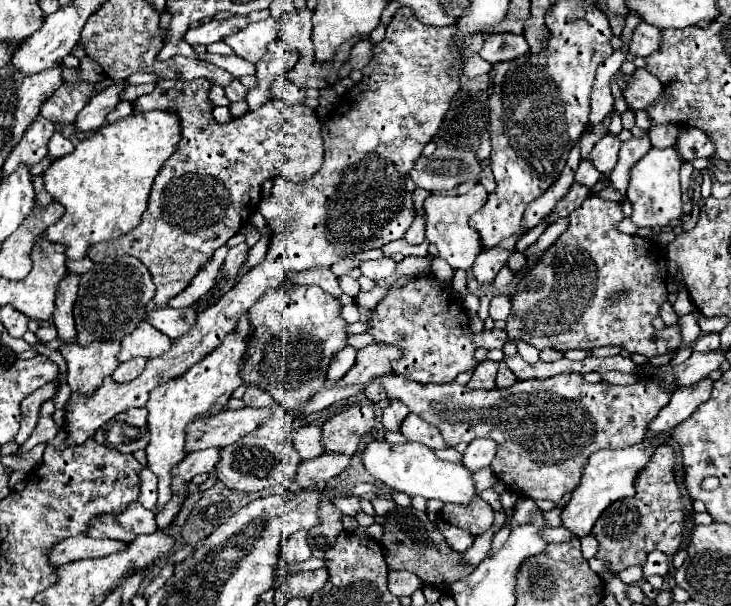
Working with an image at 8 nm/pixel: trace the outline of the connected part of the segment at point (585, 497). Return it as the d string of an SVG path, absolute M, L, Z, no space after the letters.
M665 432L659 434L655 440L651 440L651 446L643 446L643 442L633 444L629 448L619 448L619 450L599 450L595 454L589 456L589 464L583 470L583 478L581 484L577 486L577 490L573 490L571 500L565 504L563 508L563 526L577 532L579 538L587 536L593 528L593 524L597 522L597 518L601 516L601 512L615 500L625 498L625 496L633 496L635 494L635 478L637 474L643 470L643 466L651 460L655 448L659 444L665 444L667 438L673 432Z

